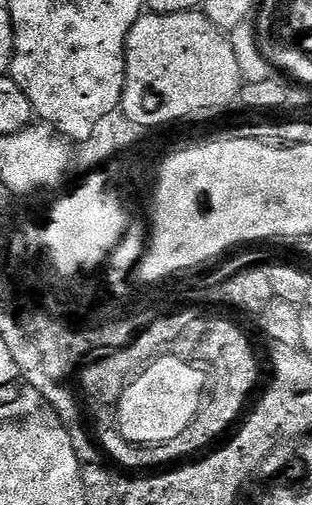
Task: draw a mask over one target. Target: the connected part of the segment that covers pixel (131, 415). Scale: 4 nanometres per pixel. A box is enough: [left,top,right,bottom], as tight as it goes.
[116,355,207,440]

